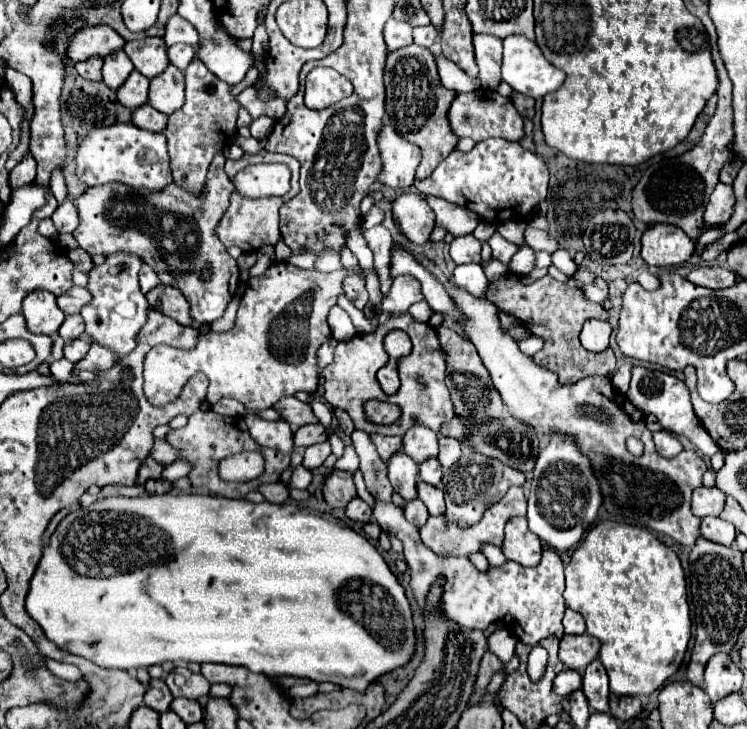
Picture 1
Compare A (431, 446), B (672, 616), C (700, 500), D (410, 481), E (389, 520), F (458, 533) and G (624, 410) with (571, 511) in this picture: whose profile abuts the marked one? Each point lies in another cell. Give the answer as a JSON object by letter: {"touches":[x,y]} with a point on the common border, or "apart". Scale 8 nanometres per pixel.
{"A":"apart","B":{"touches":[584,535]},"C":"apart","D":"apart","E":{"touches":[553,549]},"F":{"touches":[526,507]},"G":{"touches":[586,458]}}

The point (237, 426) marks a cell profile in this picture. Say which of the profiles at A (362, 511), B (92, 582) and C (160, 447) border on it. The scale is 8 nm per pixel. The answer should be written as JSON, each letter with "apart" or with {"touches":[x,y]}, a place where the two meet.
{"A":"apart","B":{"touches":[225,496]},"C":{"touches":[173,446]}}

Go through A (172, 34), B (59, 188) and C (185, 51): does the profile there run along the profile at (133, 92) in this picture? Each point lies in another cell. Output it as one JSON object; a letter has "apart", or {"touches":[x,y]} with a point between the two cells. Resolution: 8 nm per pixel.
{"A":"apart","B":"apart","C":"apart"}

